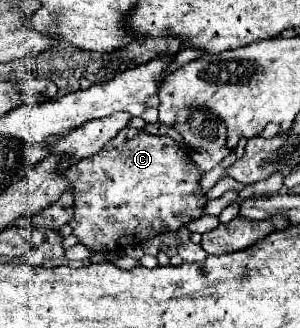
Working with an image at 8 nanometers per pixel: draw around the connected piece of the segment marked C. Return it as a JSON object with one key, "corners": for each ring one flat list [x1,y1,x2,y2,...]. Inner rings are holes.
{"corners":[[124,128,112,142,108,142,98,154,90,156,90,158,82,158,80,162,72,164,68,170,66,170,66,178,70,178,72,186,74,186,74,220,70,222,72,230,74,230,74,236,80,238,80,242,90,250,90,252,110,252,110,250,118,250,118,248,124,248,124,246,134,246,134,244,140,244,152,236,158,236,158,234,164,234,164,232,174,232,182,226,186,226,190,220,196,220,204,214,204,206,208,202,206,194,200,190,200,178,202,178,202,172,200,168,192,162,192,152,190,152,190,146,186,144,178,144,166,136,150,136,146,134,144,130,136,130,136,128]]}

